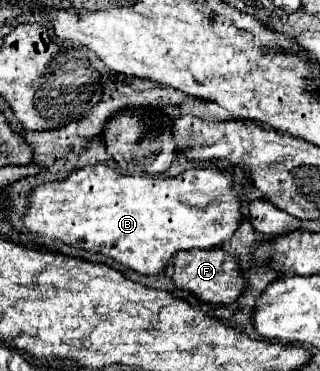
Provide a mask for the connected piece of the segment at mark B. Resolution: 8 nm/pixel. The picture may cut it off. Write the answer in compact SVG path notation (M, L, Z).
M105 164L83 166L67 174L67 178L57 182L45 182L33 188L29 194L29 208L23 216L23 226L51 240L61 240L69 246L89 250L93 254L103 254L121 266L135 270L139 274L159 274L177 250L193 248L213 248L231 238L241 220L241 198L255 200L263 198L261 192L251 188L249 192L239 192L231 178L215 168L189 168L179 176L167 178L159 176L127 176L111 170Z

